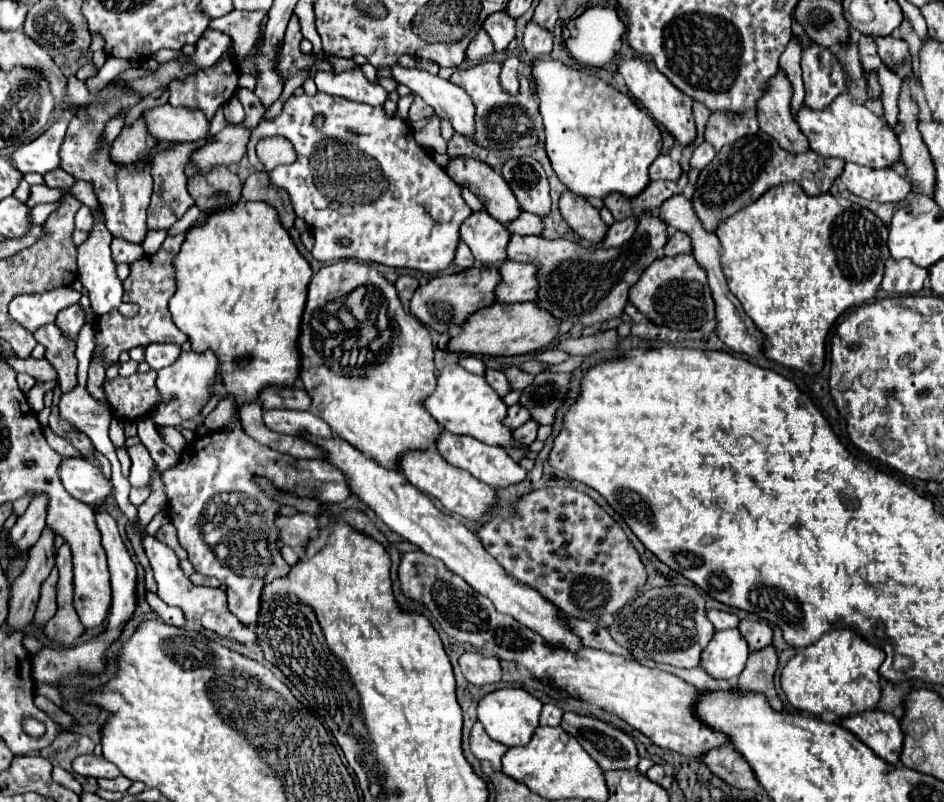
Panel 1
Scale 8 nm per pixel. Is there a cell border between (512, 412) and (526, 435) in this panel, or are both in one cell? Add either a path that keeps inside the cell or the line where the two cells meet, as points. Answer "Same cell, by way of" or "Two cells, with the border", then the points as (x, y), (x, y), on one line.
Two cells, with the border (512, 430), (518, 429), (519, 427), (521, 427), (521, 425), (524, 425), (530, 418)

